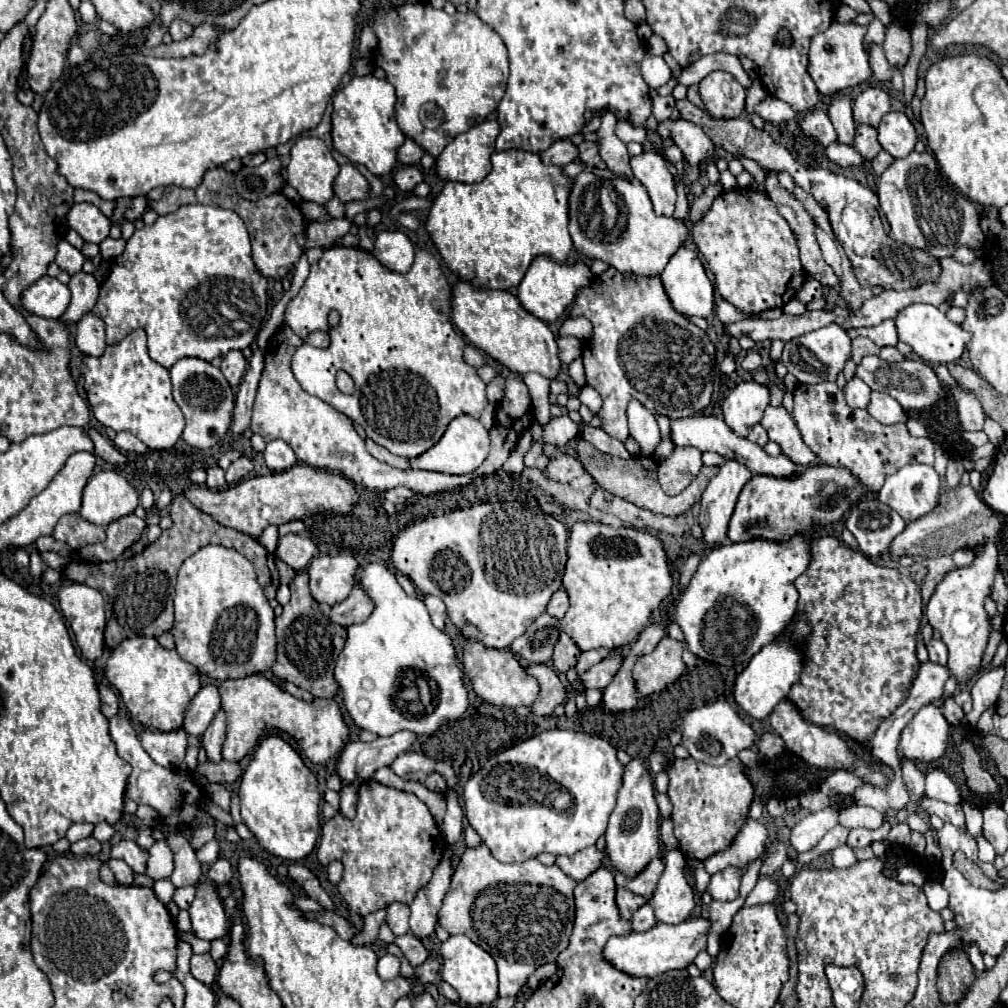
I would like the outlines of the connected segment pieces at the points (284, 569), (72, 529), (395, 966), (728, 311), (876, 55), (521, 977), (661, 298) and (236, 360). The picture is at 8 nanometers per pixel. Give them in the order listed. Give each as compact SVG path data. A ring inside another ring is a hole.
M275 561L277 563L277 569L279 569L279 577L281 577L281 583L285 583L285 585L289 585L293 579L295 579L295 571L287 565L287 563L283 563L283 561Z
M69 513L69 515L63 515L59 519L59 523L53 529L51 537L55 541L67 543L73 551L77 551L77 549L81 549L85 545L101 543L105 539L105 527L89 523L89 521L81 519L77 513Z
M383 955L378 959L377 973L383 981L391 981L399 977L400 960L394 955Z
M719 301L715 313L717 313L717 317L721 319L721 323L725 323L725 325L753 317L753 315L747 315L747 313L739 311L735 305L731 305L731 303L727 303L727 301Z
M881 45L871 47L871 69L875 73L875 77L881 77L881 81L891 81L891 65L887 63L885 51Z
M485 843L467 847L439 909L439 925L449 935L467 935L491 953L499 965L499 987L523 987L537 967L555 961L559 951L567 947L575 919L575 885L577 881L567 877L557 865L547 867L537 859L501 863ZM477 897L479 911L475 911Z
M609 267L605 273L597 275L589 287L579 291L569 315L587 317L593 325L593 335L583 347L585 379L603 399L599 417L603 419L603 431L611 437L625 441L625 409L631 399L639 399L647 409L667 415L669 419L701 413L709 405L713 391L711 365L715 365L715 347L705 331L693 325L685 315L673 311L659 277L647 279L621 275Z
M229 351L225 357L223 357L223 363L221 363L221 371L223 375L227 377L227 381L231 383L231 387L235 389L239 383L241 383L241 377L247 369L247 359L243 357L241 351Z

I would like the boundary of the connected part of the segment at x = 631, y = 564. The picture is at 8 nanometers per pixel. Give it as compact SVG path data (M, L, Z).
M575 523L571 527L569 543L567 543L567 567L563 575L563 585L569 591L569 611L563 617L563 629L565 633L577 643L581 651L605 647L605 649L617 649L621 645L633 643L637 635L649 625L649 619L653 611L661 607L661 601L671 593L673 581L671 573L665 561L663 543L659 539L653 539L647 531L637 531L633 527L609 527L603 523Z

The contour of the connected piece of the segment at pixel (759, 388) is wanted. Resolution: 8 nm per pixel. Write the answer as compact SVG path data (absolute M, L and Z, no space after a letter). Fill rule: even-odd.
M753 379L741 381L723 401L725 423L739 435L747 437L749 429L761 421L769 405L769 387Z

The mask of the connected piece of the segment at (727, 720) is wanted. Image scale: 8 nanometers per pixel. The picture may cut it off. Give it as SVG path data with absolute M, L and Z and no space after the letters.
M715 701L703 705L701 709L687 711L681 723L681 731L683 731L683 745L687 747L689 755L709 765L727 763L727 759L733 759L737 757L739 751L753 747L759 739L755 729L749 723L745 723L727 701Z

